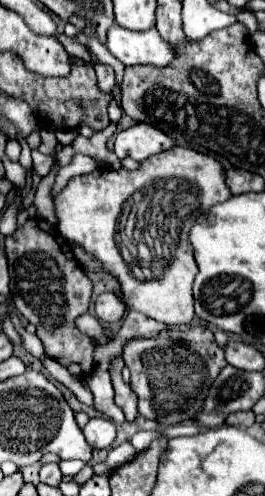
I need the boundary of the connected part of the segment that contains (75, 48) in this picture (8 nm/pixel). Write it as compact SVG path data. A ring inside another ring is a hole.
M60 36L60 42L62 42L62 46L66 48L66 52L72 54L74 58L80 58L80 60L84 60L84 62L90 62L90 54L88 54L88 50L76 40L76 36L74 36L74 38Z

